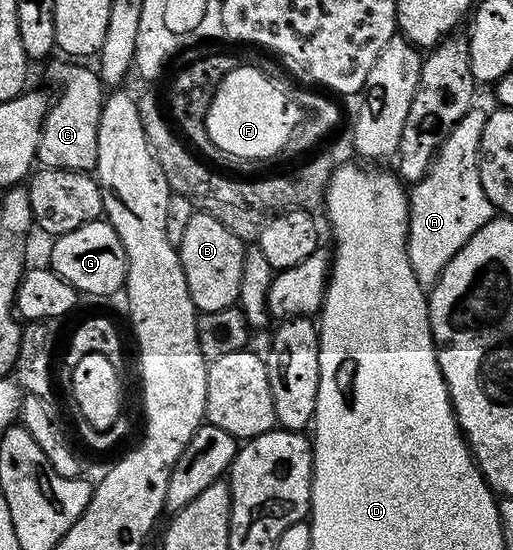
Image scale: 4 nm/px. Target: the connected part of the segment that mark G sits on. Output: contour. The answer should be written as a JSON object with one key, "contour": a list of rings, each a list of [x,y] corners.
{"contour":[[[105,220],[89,222],[72,232],[64,232],[53,239],[50,246],[49,269],[60,275],[67,284],[73,286],[79,295],[95,294],[102,298],[114,294],[126,285],[126,253],[116,228]]]}

